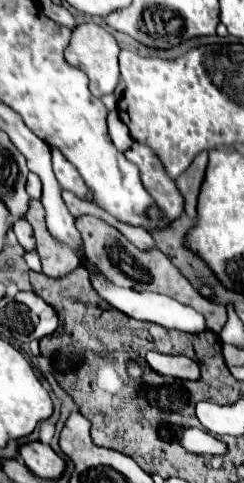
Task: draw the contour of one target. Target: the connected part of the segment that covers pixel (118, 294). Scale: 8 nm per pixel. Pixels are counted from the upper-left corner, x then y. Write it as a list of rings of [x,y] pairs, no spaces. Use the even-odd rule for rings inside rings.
[[[96,274],[96,276],[92,278],[92,286],[94,286],[94,290],[96,290],[104,300],[108,300],[112,306],[116,306],[118,310],[122,310],[122,312],[128,314],[130,318],[154,322],[154,324],[160,324],[160,326],[164,326],[164,328],[176,328],[176,330],[190,332],[190,334],[198,334],[198,332],[202,332],[202,330],[206,328],[204,318],[202,318],[194,308],[182,306],[180,302],[172,300],[170,296],[154,294],[154,292],[136,292],[136,290],[118,288],[118,286],[110,284],[106,278],[102,278],[100,274]]]

